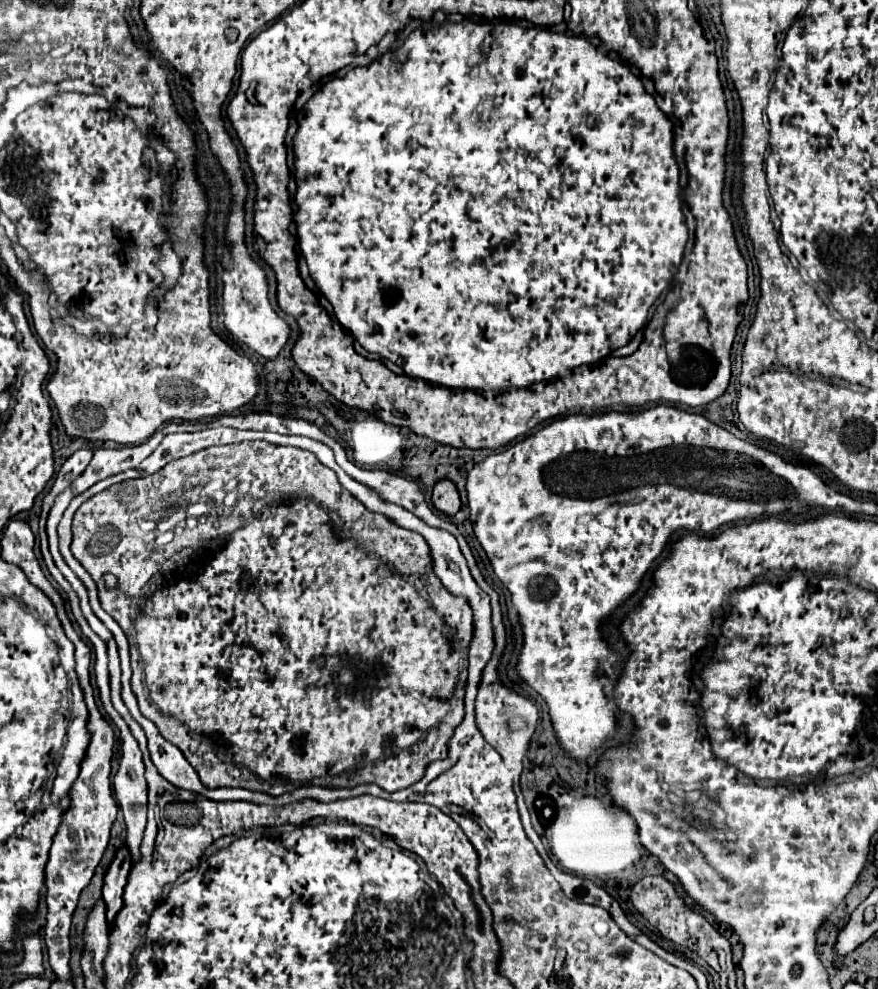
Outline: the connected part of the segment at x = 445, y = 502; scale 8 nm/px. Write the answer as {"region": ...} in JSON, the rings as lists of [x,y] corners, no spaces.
{"region":[[[440,479],[434,485],[432,501],[434,501],[436,509],[446,513],[446,515],[456,515],[460,511],[460,505],[462,505],[460,497],[458,497],[458,489],[450,479]]]}

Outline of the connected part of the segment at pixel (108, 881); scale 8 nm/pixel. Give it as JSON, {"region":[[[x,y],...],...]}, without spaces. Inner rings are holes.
{"region":[[[122,847],[110,865],[104,879],[104,887],[102,887],[102,901],[106,905],[106,919],[108,919],[110,929],[114,929],[114,919],[118,911],[122,909],[122,903],[124,903],[122,893],[124,893],[130,869],[132,869],[130,857],[126,857],[126,849]]]}

